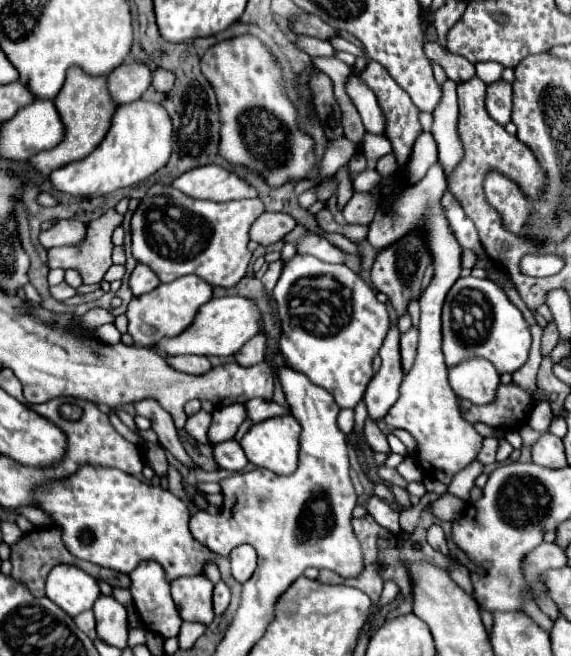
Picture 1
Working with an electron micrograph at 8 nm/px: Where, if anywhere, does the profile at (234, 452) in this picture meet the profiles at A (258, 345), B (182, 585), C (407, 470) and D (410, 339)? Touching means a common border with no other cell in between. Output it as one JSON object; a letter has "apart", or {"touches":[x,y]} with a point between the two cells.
{"A":"apart","B":"apart","C":"apart","D":"apart"}

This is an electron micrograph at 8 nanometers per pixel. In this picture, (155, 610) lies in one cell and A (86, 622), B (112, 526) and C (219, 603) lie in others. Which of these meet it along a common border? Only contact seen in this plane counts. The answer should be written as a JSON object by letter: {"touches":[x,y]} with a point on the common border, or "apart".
{"A":"apart","B":{"touches":[158,564]},"C":"apart"}

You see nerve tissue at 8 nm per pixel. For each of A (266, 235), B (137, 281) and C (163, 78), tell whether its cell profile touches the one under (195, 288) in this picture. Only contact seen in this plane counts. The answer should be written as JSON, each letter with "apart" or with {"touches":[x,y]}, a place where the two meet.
{"A":"apart","B":{"touches":[147,292]},"C":"apart"}

